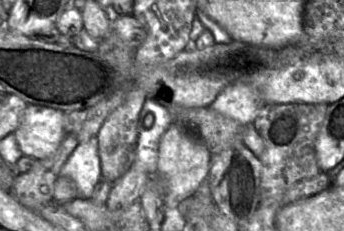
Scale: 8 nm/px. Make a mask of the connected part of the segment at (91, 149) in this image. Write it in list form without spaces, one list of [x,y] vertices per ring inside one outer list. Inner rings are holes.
[[[97,136],[79,144],[62,166],[59,176],[72,179],[79,197],[91,198],[102,179]]]

